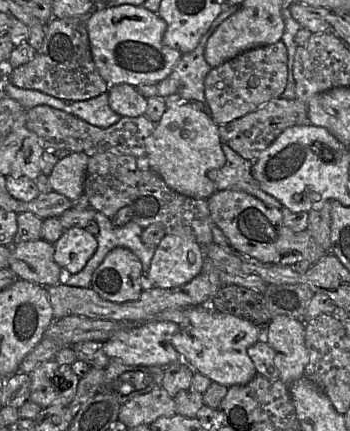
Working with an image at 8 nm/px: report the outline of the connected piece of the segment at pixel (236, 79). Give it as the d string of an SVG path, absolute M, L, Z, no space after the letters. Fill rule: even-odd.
M282 41L237 55L212 68L205 78L205 97L211 109L212 119L218 125L225 125L256 111L273 99L282 98L287 80L288 50Z

